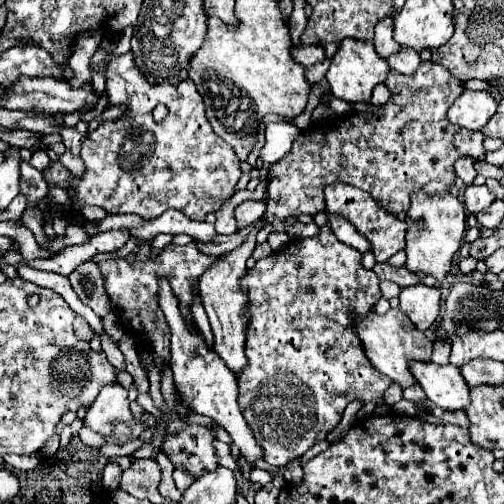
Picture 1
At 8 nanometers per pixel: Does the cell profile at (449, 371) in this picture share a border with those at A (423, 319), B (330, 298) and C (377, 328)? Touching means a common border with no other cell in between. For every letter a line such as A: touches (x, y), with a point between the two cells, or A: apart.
A: apart
B: apart
C: touches (409, 367)

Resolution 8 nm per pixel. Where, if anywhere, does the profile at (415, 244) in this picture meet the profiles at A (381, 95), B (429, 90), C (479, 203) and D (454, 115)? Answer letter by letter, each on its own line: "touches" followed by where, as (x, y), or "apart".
A: apart
B: touches (425, 193)
C: touches (464, 206)
D: apart

